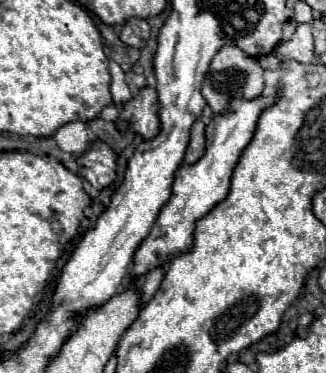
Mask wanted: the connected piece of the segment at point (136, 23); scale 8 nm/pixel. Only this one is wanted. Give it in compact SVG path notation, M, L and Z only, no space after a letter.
M132 17L132 19L128 19L128 21L124 23L124 29L122 29L122 33L120 33L120 39L122 39L126 45L130 45L130 47L140 49L140 47L144 47L146 41L150 39L150 27L148 27L148 23L146 23L144 19Z

